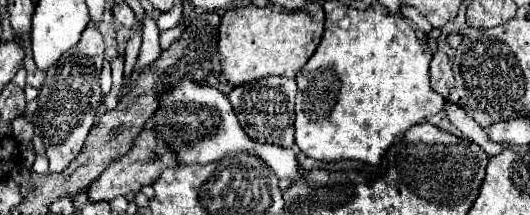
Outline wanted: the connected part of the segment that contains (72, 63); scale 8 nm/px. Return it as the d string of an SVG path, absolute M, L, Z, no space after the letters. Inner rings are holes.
M90 23L74 49L70 49L62 59L48 69L46 83L40 89L40 107L32 115L36 133L46 143L46 155L50 159L50 173L62 173L80 153L88 131L92 129L98 103L102 99L100 91L100 65L104 59L104 39L94 23Z

